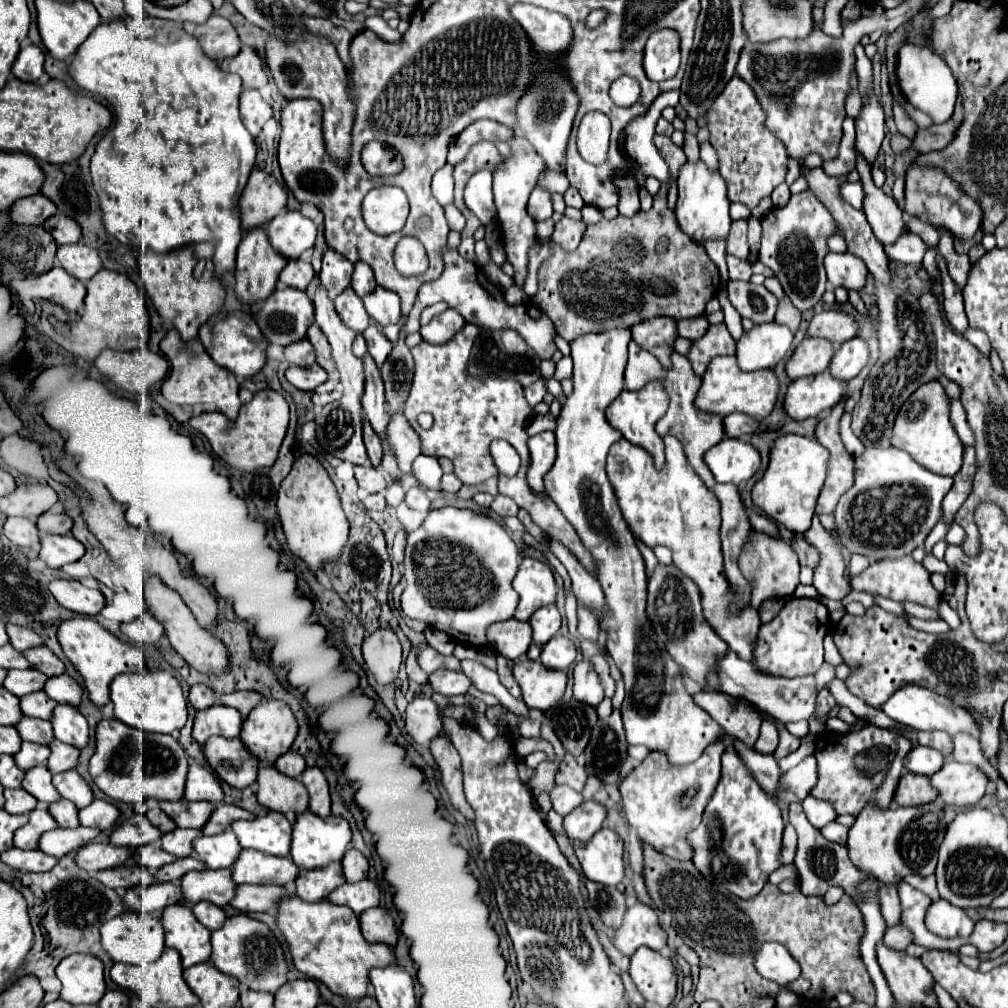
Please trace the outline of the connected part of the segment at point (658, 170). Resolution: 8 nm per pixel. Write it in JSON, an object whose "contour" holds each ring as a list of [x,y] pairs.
{"contour":[[[669,90],[657,96],[657,100],[651,104],[647,116],[635,118],[633,124],[625,128],[625,150],[631,158],[637,160],[637,170],[641,170],[647,176],[657,178],[659,182],[671,182],[671,172],[661,154],[657,152],[657,146],[653,144],[655,136],[655,124],[661,116],[661,110],[667,106],[679,104],[679,90]]]}

